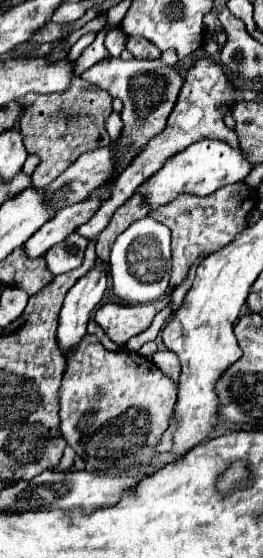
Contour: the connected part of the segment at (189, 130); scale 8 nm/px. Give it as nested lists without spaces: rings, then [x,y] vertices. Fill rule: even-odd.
[[[199,57],[195,61],[195,65],[187,71],[185,83],[181,87],[181,93],[177,97],[173,113],[169,115],[169,121],[167,121],[165,129],[147,143],[147,147],[131,161],[129,167],[123,169],[123,173],[119,177],[115,177],[109,183],[109,197],[101,203],[101,207],[97,209],[97,213],[93,213],[93,217],[85,225],[77,227],[75,233],[83,235],[87,239],[97,237],[105,229],[105,225],[109,223],[109,219],[113,217],[113,213],[143,185],[143,181],[149,179],[153,173],[157,173],[161,169],[161,165],[165,165],[165,161],[171,155],[183,151],[187,145],[191,145],[195,141],[201,141],[205,137],[223,139],[223,141],[229,141],[231,145],[237,145],[237,133],[223,123],[223,113],[217,109],[221,103],[227,103],[227,105],[235,103],[233,85],[227,79],[227,75],[223,73],[223,69],[215,63],[213,57]]]

